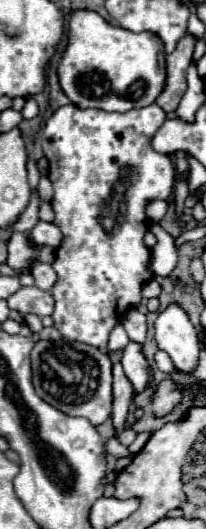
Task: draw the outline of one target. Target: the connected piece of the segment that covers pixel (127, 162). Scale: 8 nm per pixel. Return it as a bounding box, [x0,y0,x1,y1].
[42,103,176,349]

